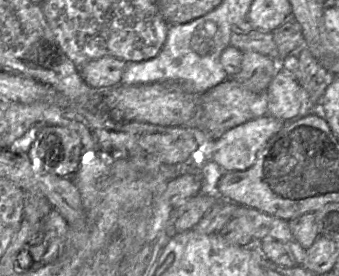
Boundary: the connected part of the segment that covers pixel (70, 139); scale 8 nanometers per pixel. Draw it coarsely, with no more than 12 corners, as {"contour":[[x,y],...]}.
{"contour":[[45,126],[29,150],[43,171],[73,179],[84,151],[76,131]]}

